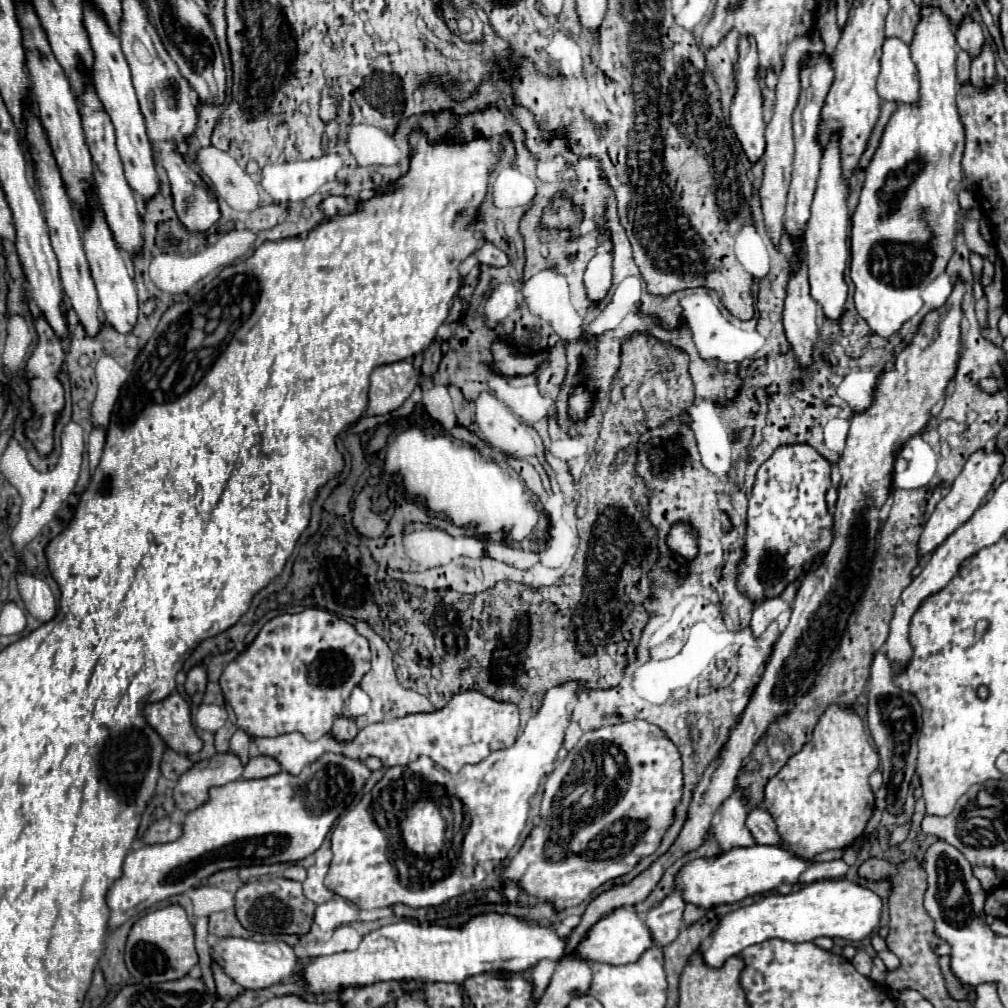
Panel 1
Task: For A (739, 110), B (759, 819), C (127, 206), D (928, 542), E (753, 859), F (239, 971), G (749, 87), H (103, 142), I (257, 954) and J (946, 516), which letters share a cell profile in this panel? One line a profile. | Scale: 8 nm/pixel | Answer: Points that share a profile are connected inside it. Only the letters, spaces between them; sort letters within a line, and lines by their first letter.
A G
B
C H
D J
E
F I

